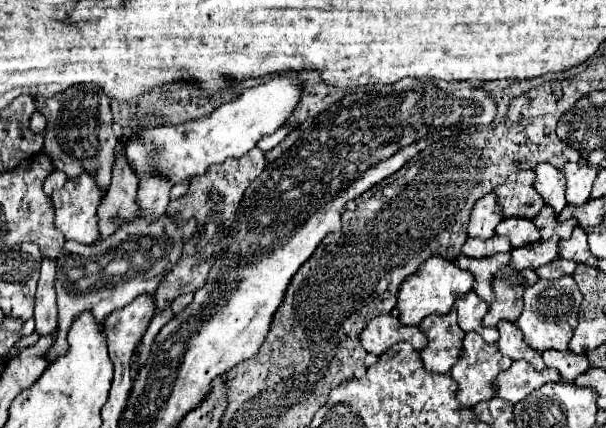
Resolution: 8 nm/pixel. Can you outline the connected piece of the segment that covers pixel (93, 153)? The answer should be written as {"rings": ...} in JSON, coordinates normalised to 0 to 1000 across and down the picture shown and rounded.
{"rings":[[[120,199],[91,227],[64,227],[58,236],[61,259],[74,269],[74,339],[71,353],[84,362],[94,400],[104,400],[111,418],[124,418],[134,404],[147,404],[157,414],[170,456],[183,437],[183,404],[190,386],[190,348],[193,320],[183,306],[186,273],[180,255],[180,227],[157,199]]]}

